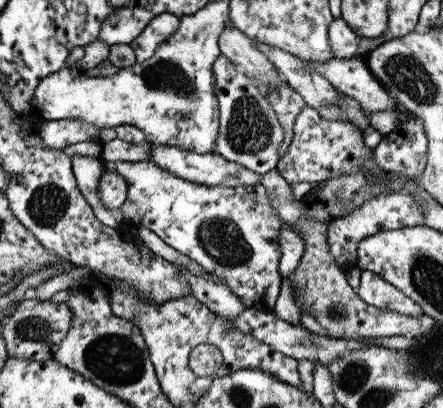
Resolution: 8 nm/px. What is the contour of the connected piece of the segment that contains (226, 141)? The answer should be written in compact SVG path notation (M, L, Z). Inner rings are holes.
M223 53L213 65L215 75L215 94L218 98L219 123L218 137L214 154L226 158L240 166L255 172L266 174L277 168L278 150L282 146L285 134L270 102L253 80L240 73Z

